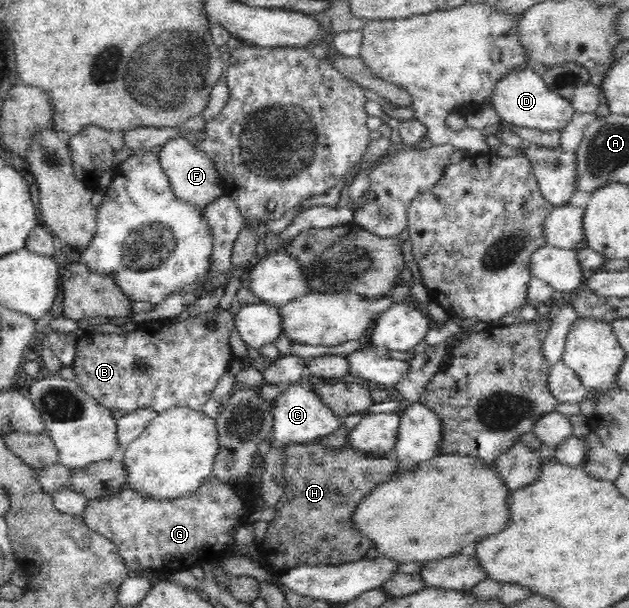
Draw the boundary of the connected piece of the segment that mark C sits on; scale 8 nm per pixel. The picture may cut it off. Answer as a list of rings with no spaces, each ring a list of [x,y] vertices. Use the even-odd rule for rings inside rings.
[[[302,384],[289,385],[282,388],[282,394],[276,401],[276,422],[274,422],[274,435],[272,439],[275,444],[285,445],[292,441],[298,444],[317,441],[324,436],[334,435],[344,427],[344,418],[336,413],[336,409],[324,401],[324,397],[310,386]]]

